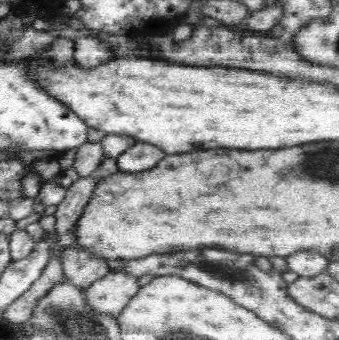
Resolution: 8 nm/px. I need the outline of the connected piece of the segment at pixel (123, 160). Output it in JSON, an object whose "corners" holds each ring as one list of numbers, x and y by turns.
{"corners":[[137,142,117,157,118,170,123,173,149,170,157,166,157,163,165,156,167,154,161,148,149,142]]}

